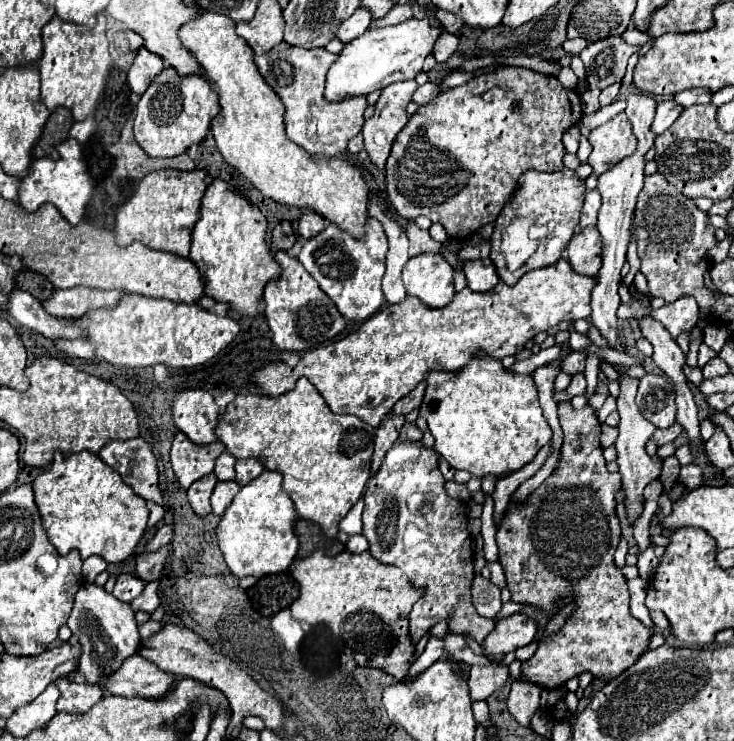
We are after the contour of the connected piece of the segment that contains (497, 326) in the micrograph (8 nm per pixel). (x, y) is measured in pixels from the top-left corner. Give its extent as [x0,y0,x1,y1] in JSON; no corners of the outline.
[252,259,596,429]

